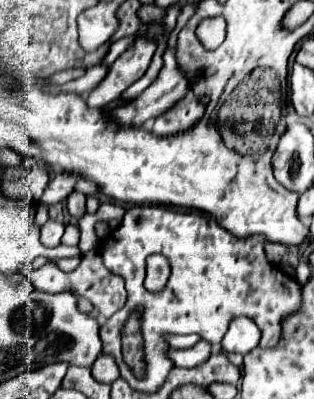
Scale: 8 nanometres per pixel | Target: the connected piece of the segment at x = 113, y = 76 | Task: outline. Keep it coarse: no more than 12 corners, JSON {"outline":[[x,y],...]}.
{"outline":[[138,37],[88,95],[90,107],[106,107],[138,81],[156,43]]}

